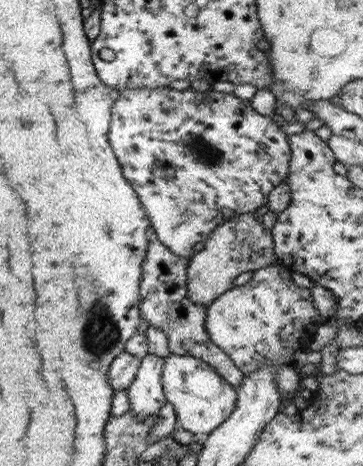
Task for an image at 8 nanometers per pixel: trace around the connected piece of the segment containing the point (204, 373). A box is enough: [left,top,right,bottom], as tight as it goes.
[161,354,236,436]

